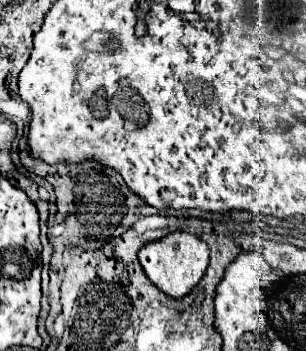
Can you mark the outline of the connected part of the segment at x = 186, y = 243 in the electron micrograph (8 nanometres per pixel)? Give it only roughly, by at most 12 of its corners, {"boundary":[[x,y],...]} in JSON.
{"boundary":[[187,231],[141,247],[147,277],[181,299],[203,277],[209,247]]}

